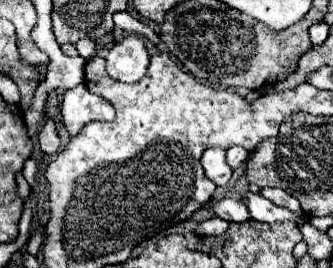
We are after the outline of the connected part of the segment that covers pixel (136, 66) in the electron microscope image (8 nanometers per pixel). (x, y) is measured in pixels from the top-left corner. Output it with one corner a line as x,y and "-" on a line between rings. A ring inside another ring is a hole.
128,36
120,44
115,44
106,56
106,60
108,74
115,80
125,83
140,81
150,64
148,52
140,42
140,38
136,36

